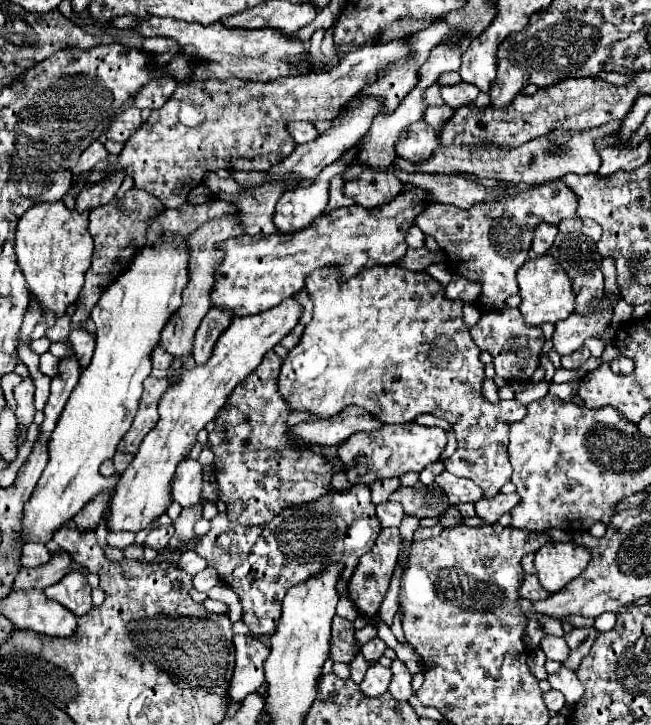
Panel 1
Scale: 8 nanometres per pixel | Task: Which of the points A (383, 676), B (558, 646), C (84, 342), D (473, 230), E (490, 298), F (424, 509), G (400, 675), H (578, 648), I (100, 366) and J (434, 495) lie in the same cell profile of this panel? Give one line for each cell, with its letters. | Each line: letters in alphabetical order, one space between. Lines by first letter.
A
B
C
D E
F J
G
H
I

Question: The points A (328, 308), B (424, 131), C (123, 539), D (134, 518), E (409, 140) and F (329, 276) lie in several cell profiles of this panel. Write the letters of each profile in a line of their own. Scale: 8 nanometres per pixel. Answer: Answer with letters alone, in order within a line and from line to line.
A F
B E
C
D

